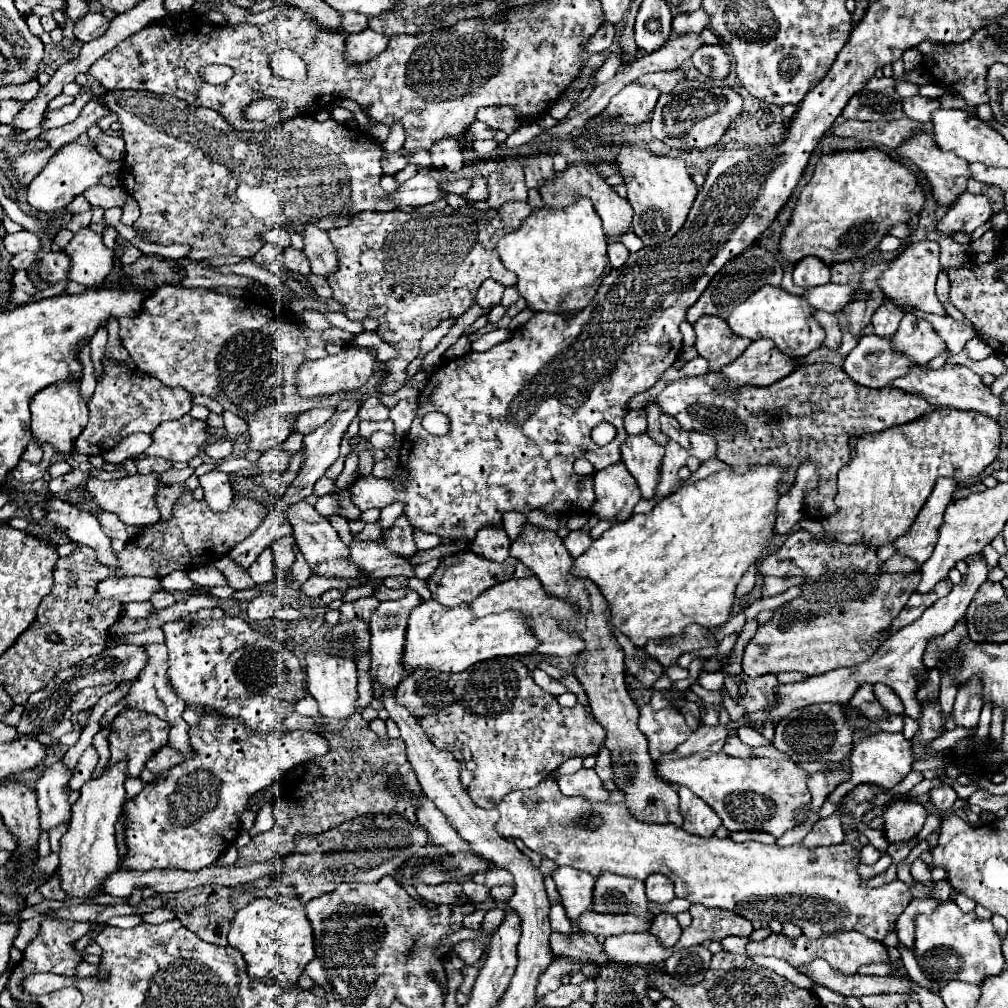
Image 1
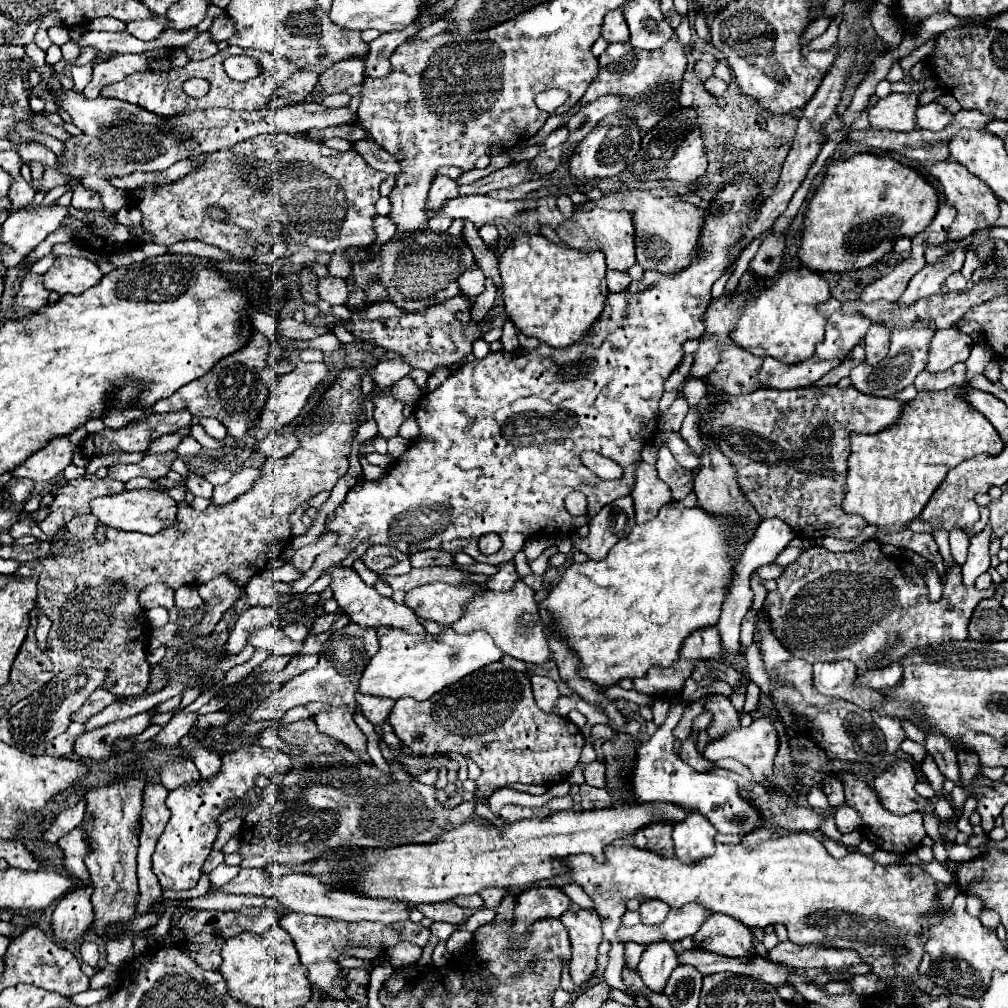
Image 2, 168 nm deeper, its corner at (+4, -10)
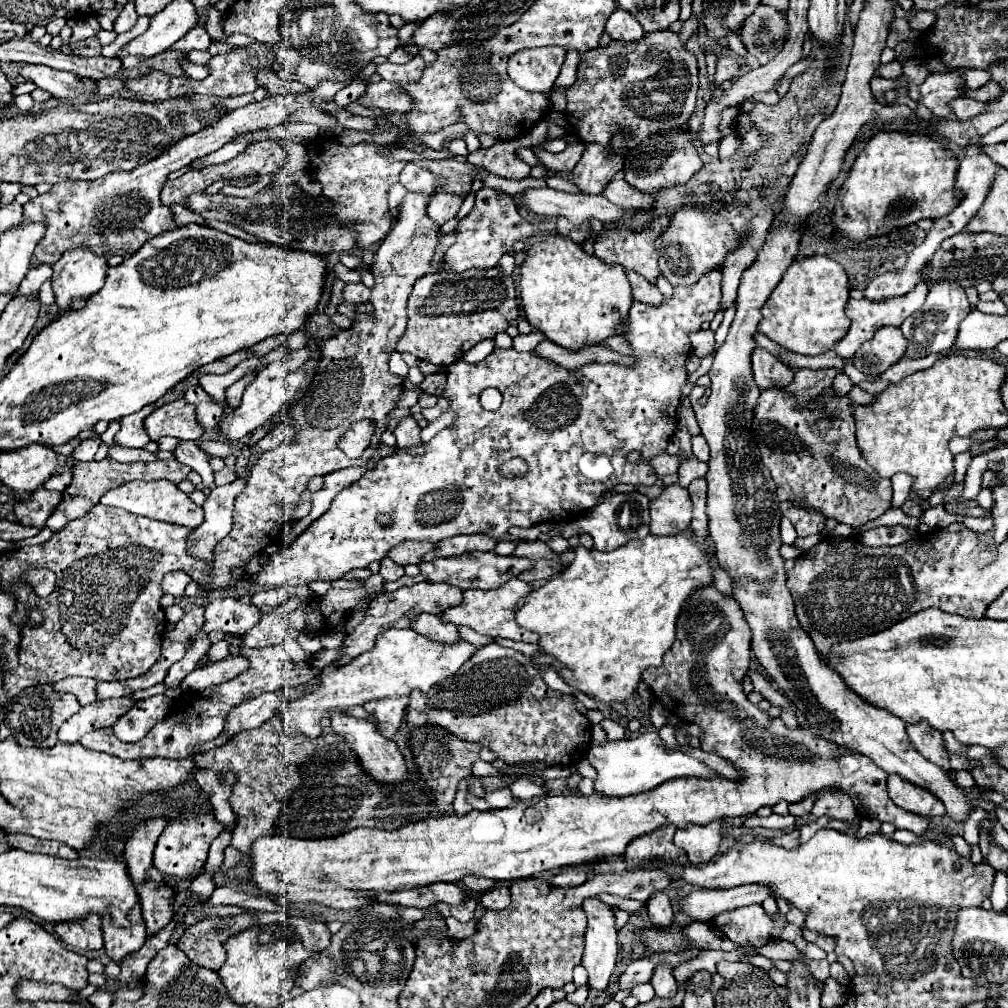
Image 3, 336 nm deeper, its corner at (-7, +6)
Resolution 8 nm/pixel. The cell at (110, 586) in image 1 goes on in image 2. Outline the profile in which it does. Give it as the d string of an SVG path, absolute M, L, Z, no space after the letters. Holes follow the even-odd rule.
M150 584L140 592L140 606L150 610L154 606L162 606L170 610L174 606L174 590L166 584Z

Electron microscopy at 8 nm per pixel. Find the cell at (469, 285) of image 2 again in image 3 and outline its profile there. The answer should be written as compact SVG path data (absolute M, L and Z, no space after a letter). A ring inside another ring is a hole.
M481 188L473 210L457 224L457 242L445 252L445 270L465 272L469 268L495 268L499 258L517 242L535 234L535 228L519 214L511 196L495 196L489 188Z

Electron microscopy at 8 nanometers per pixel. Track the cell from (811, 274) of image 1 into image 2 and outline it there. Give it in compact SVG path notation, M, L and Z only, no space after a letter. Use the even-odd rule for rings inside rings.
M808 268L782 272L772 288L766 288L744 308L736 330L732 332L732 340L760 358L772 356L784 364L804 362L814 354L816 344L824 340L826 318L816 310L816 306L826 302L830 295L828 282L818 272Z

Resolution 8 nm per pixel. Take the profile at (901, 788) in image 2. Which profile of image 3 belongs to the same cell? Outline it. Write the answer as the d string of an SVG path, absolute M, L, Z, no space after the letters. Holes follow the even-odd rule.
M889 774L887 790L889 790L891 800L903 810L911 810L923 816L943 816L945 814L945 806L935 794L899 778L897 774Z

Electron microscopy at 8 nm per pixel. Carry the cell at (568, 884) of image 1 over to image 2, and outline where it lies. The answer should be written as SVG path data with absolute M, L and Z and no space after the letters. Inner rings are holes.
M580 910L566 912L560 918L570 934L572 942L572 960L570 960L570 976L576 986L584 986L592 982L596 976L596 956L598 946L602 942L602 924L596 912Z

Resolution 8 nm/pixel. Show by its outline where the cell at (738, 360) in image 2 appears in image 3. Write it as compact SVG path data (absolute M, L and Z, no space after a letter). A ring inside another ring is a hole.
M755 348L753 350L751 364L753 364L753 378L755 378L755 382L757 382L759 388L769 388L769 386L783 388L795 376L795 372L793 372L791 366L783 364L779 358L775 358L765 348Z

